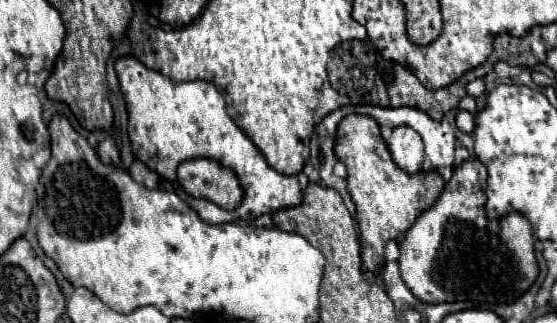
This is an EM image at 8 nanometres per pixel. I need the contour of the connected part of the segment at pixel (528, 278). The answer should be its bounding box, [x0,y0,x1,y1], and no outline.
[398,160,538,304]

